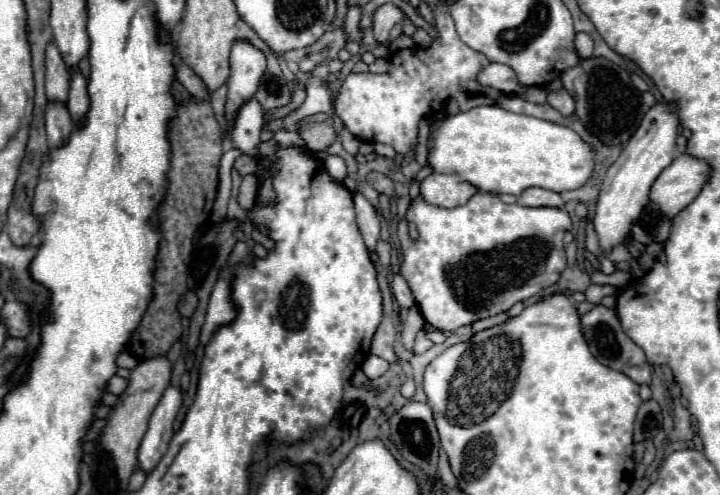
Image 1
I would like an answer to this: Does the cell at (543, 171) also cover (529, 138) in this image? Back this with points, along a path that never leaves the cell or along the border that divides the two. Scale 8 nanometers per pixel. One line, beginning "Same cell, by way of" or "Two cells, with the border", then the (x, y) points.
Same cell, by way of (539, 167)

